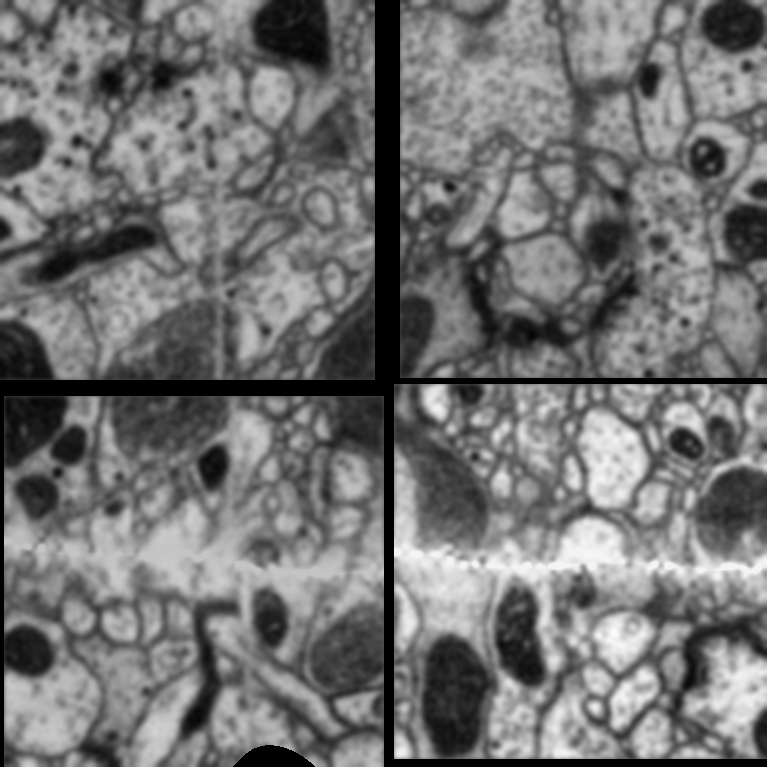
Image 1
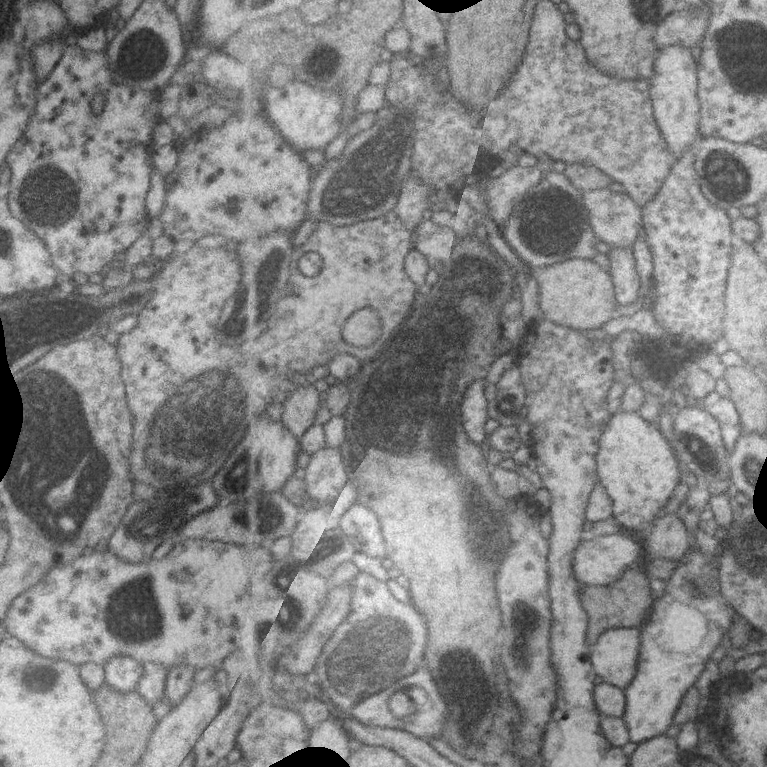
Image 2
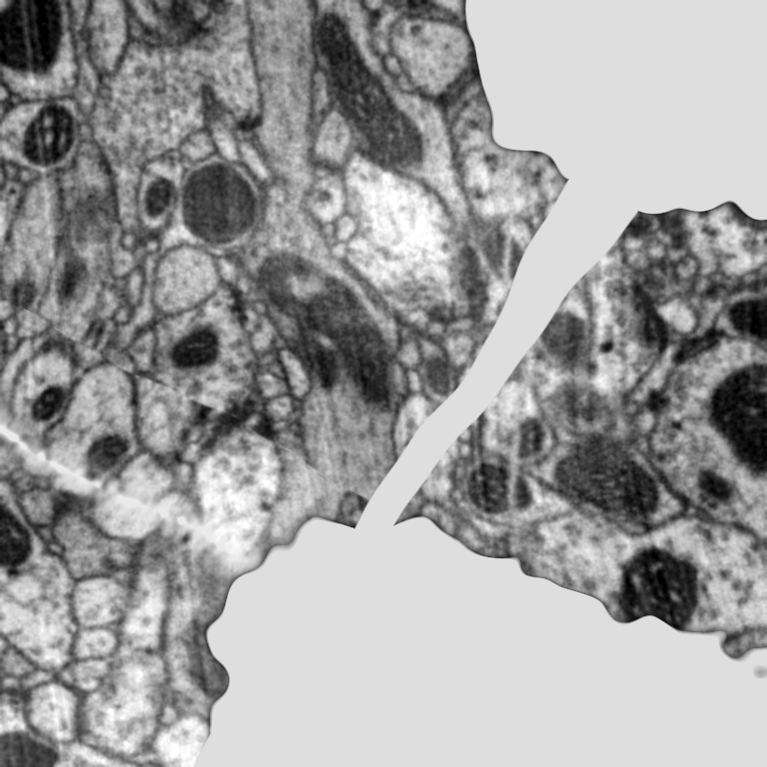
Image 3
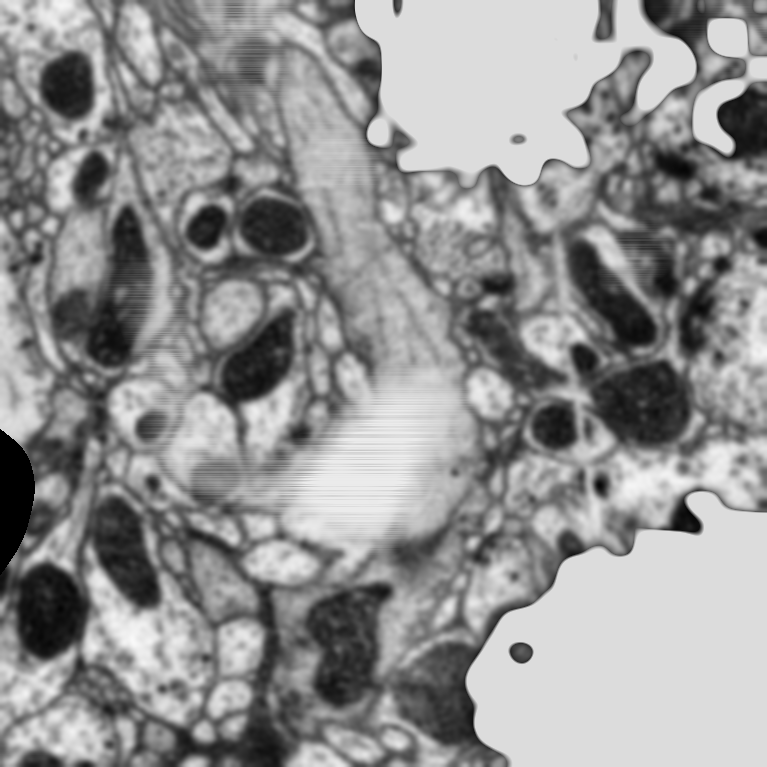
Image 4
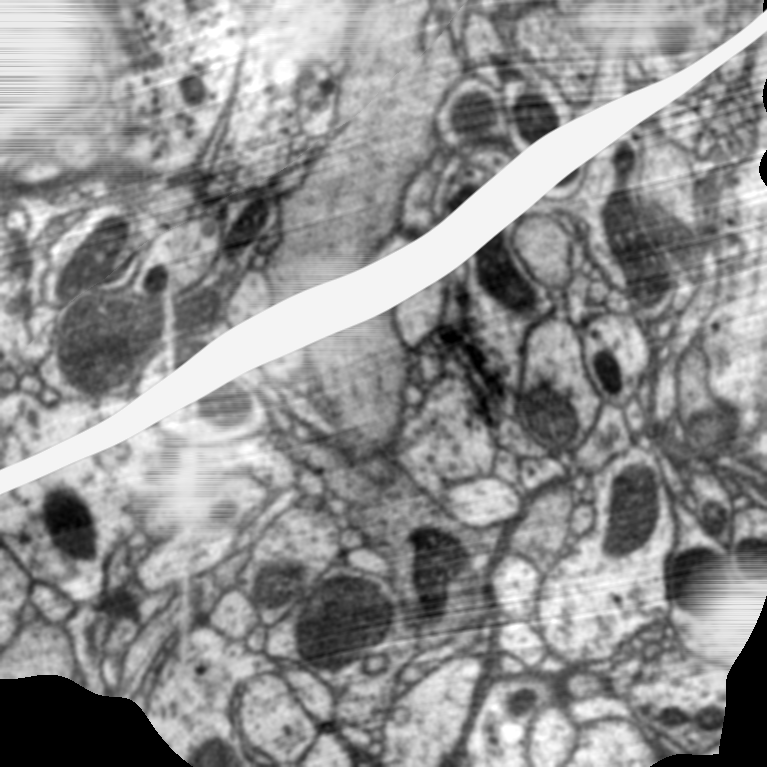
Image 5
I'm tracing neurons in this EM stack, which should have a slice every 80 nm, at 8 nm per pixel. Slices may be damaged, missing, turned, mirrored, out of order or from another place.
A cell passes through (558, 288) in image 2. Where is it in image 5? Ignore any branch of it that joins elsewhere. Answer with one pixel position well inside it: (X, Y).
(545, 245)

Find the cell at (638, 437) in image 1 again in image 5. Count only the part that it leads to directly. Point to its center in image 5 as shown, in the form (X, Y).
(560, 403)

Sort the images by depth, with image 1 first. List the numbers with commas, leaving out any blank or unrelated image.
1, 2, 3, 4, 5

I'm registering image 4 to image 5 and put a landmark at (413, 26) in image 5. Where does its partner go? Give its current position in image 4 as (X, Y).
(300, 136)

